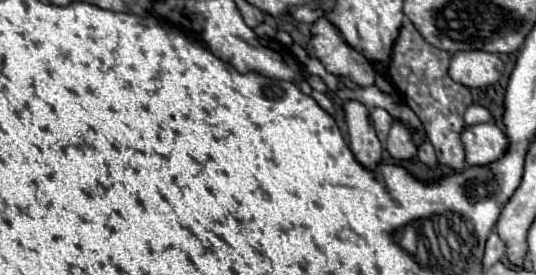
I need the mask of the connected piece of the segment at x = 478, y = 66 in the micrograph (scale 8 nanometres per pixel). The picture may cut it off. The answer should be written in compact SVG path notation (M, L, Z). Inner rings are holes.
M459 51L451 59L451 79L467 87L487 87L503 75L503 63L497 55L485 51Z

